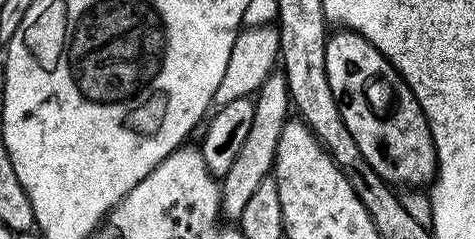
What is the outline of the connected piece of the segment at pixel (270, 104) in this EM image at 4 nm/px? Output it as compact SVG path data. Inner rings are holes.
M281 72L271 73L267 76L267 80L263 80L253 98L253 115L251 128L247 131L247 140L243 140L231 168L227 168L227 172L220 179L221 213L226 219L240 219L243 207L247 205L247 200L251 200L255 188L259 188L259 184L263 184L263 180L272 175L275 148L279 148L279 132L283 132L290 118L291 103L285 75Z

